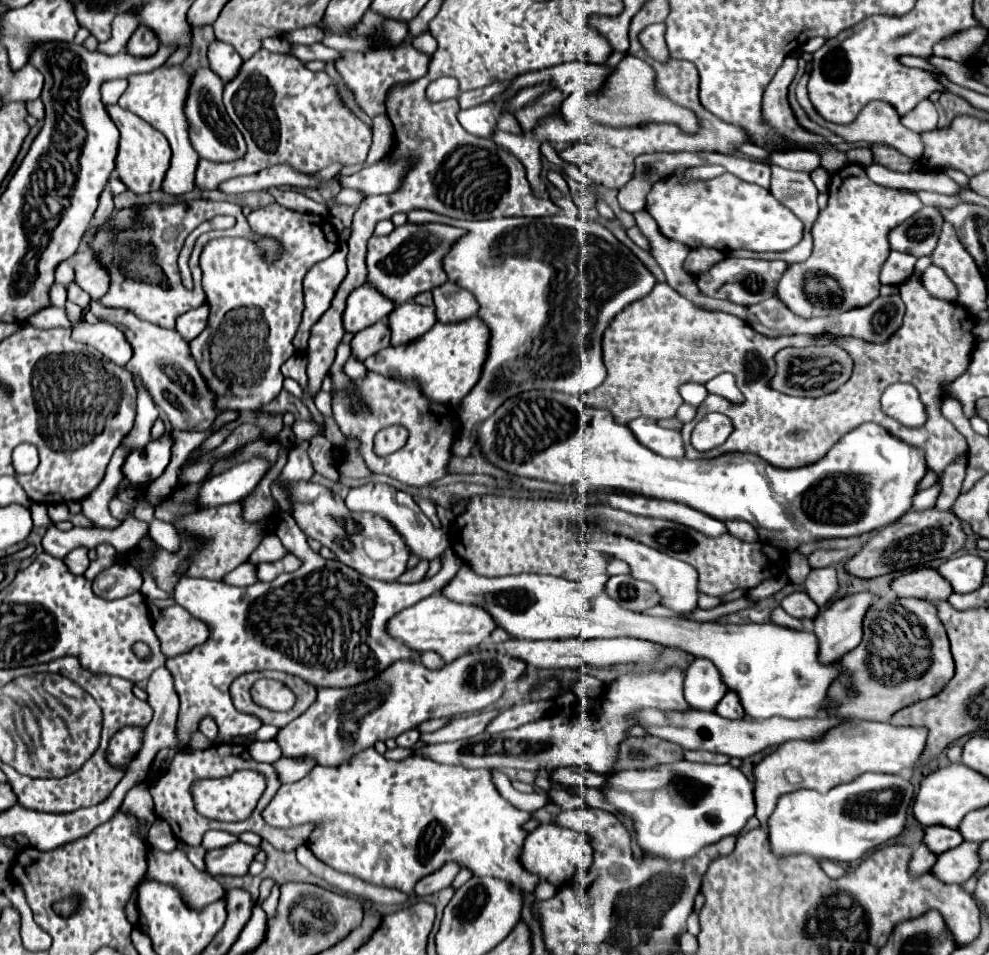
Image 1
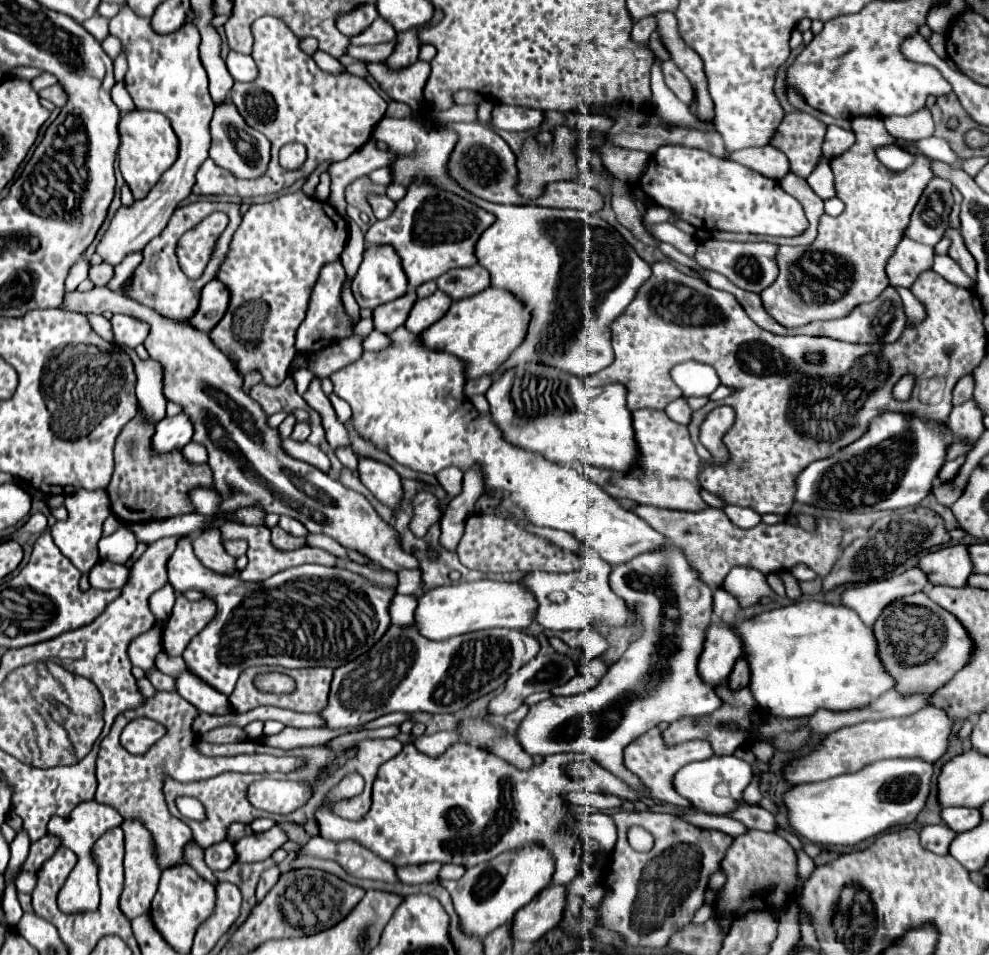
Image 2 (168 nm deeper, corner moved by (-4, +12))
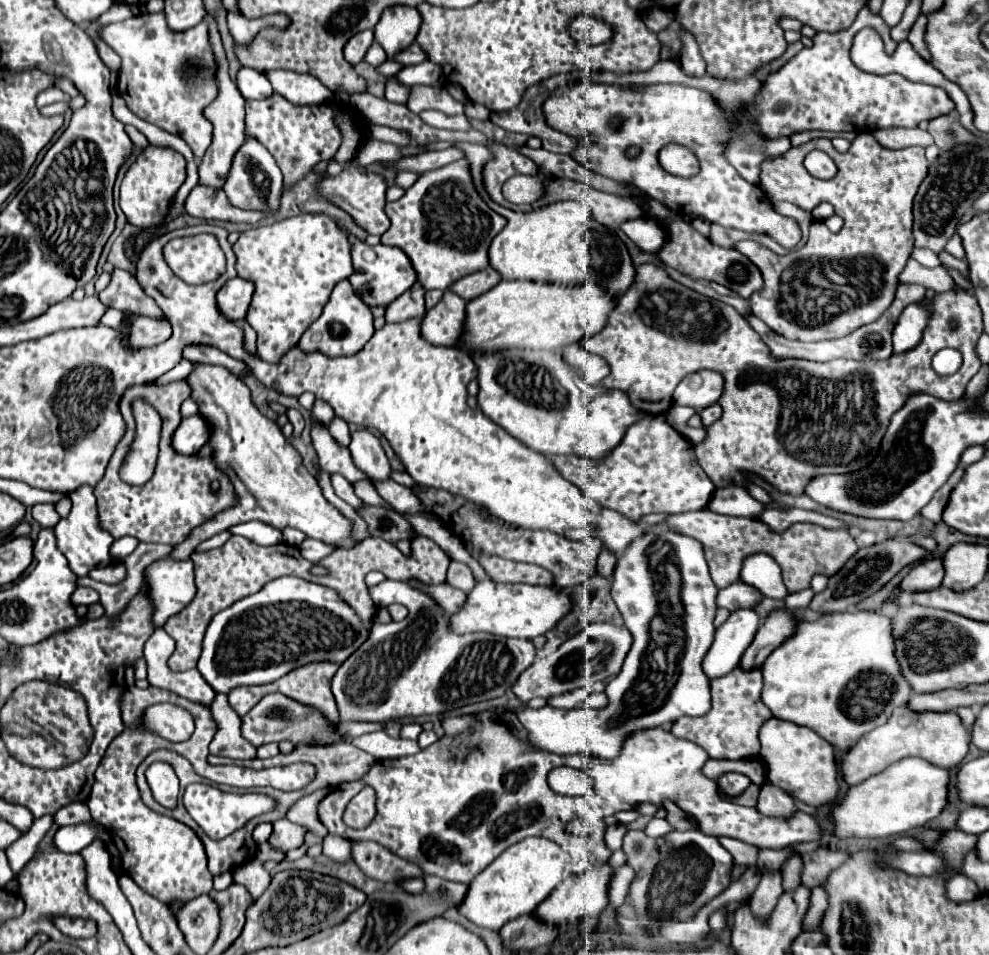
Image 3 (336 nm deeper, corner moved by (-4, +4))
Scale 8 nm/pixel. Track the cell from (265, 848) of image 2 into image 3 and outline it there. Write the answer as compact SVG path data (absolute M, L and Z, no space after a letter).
M281 818L277 822L273 822L273 834L269 838L269 842L273 844L273 848L289 852L293 848L299 848L303 844L305 838L305 828L301 828L299 824L289 822L287 818Z

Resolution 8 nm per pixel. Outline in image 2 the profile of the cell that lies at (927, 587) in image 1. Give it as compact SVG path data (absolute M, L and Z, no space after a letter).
M963 544L929 552L919 560L917 566L923 568L931 584L941 584L941 586L965 586L971 574L967 546Z

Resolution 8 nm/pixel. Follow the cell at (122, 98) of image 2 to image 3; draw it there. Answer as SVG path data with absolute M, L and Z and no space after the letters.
M125 126L125 132L127 132L127 136L131 138L131 142L133 142L137 148L141 148L141 150L147 148L147 144L149 144L147 138L145 138L145 136L135 128L135 126Z

